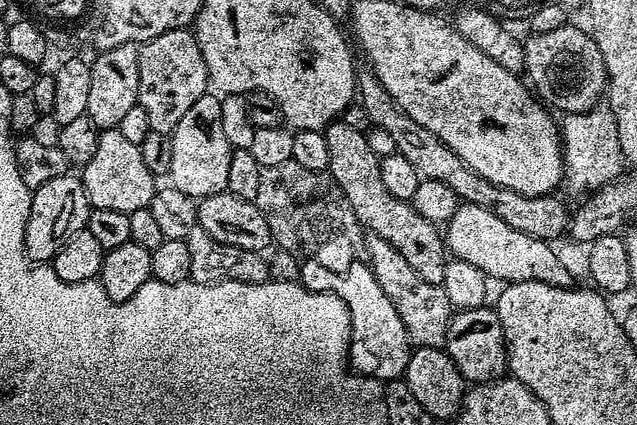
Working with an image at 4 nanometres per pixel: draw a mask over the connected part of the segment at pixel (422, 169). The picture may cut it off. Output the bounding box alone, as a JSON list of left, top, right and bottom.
[356,66,566,241]

